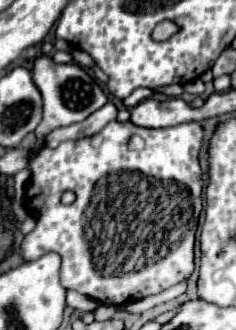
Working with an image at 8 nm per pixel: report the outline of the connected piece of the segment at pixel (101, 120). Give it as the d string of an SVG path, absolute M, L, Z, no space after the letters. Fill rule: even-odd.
M113 103L103 105L101 109L97 109L95 113L91 113L85 121L55 129L53 133L49 133L47 137L47 147L57 147L63 141L79 141L85 137L91 137L95 133L99 133L109 121L113 121L117 117L117 109Z

